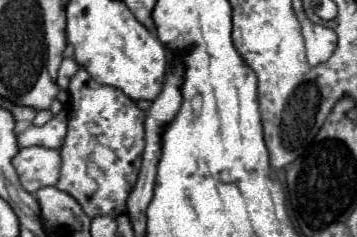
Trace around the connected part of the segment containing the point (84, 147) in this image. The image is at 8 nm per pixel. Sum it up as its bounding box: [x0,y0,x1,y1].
[57,68,145,218]

